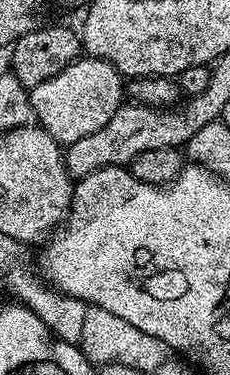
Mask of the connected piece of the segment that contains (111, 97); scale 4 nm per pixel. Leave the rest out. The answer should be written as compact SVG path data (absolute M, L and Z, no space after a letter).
M82 55L64 67L64 71L52 75L52 79L29 86L28 92L34 121L45 133L52 135L54 141L65 147L76 143L76 139L84 139L84 135L92 135L92 131L100 131L100 127L116 115L118 108L124 104L124 78L116 67L112 67L112 63Z

